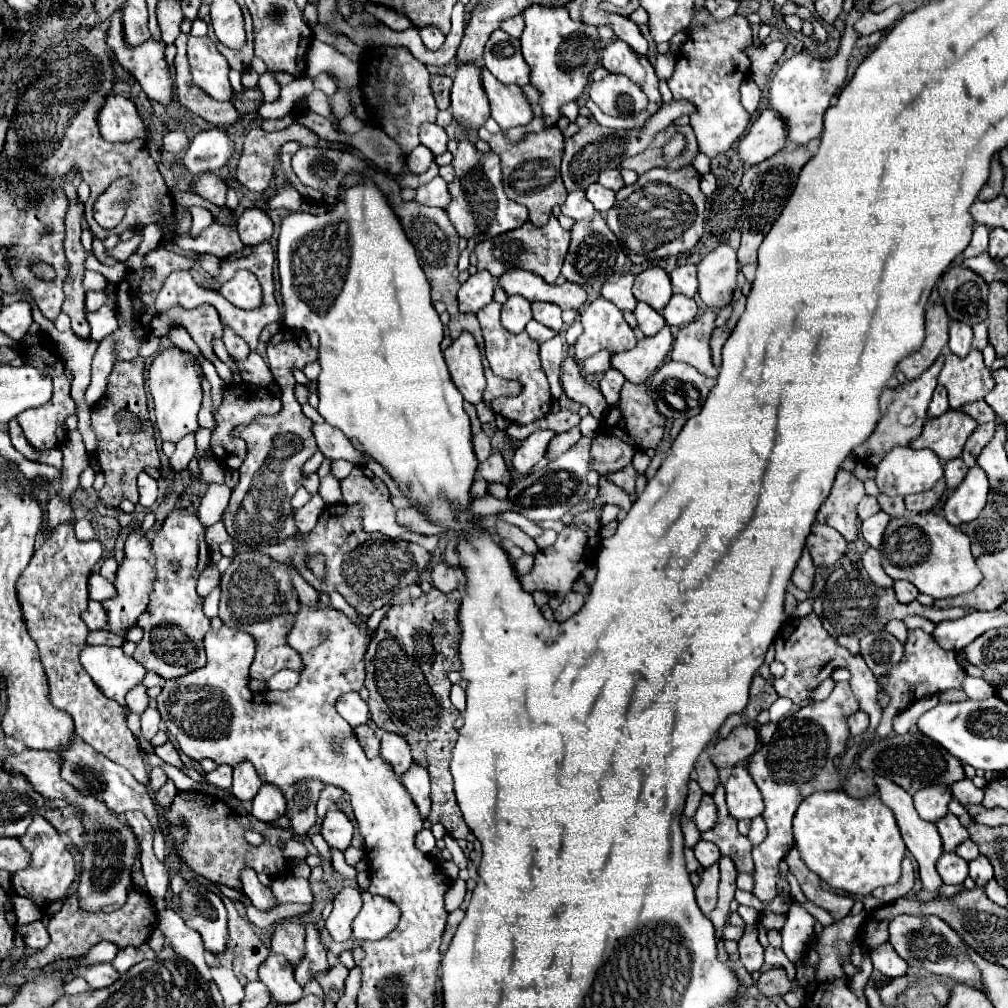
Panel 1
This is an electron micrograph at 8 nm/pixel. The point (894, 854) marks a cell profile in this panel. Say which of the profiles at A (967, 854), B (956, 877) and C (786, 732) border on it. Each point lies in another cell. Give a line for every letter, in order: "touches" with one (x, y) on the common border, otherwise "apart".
A: apart
B: apart
C: touches (800, 803)

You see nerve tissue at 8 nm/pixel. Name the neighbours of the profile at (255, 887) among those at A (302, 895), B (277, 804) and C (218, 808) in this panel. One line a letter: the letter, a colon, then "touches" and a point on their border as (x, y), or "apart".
A: touches (273, 895)
B: apart
C: touches (242, 870)

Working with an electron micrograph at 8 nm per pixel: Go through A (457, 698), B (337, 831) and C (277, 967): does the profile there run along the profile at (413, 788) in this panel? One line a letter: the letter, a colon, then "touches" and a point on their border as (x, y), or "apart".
A: apart
B: apart
C: apart

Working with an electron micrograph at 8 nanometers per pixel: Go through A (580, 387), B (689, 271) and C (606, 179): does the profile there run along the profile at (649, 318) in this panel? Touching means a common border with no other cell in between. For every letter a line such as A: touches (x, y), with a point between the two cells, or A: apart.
A: apart
B: apart
C: apart

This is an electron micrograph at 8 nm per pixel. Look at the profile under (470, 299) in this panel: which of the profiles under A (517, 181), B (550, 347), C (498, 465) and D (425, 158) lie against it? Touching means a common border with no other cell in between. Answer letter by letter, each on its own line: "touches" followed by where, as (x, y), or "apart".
A: apart
B: apart
C: apart
D: apart

